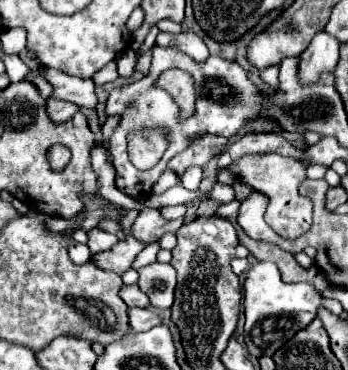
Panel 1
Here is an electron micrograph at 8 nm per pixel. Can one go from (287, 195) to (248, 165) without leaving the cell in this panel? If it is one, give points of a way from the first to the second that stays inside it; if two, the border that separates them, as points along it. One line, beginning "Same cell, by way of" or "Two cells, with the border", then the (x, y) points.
Same cell, by way of (271, 179)

